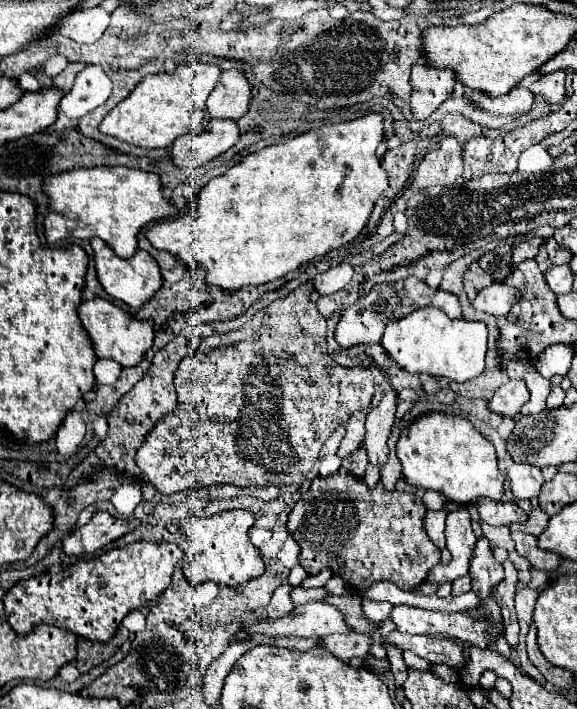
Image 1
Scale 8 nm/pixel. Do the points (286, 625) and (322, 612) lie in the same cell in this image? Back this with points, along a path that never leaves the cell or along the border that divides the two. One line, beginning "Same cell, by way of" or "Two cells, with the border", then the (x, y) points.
Same cell, by way of (304, 621)

